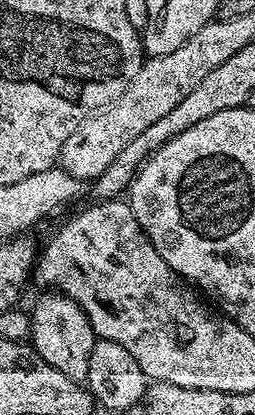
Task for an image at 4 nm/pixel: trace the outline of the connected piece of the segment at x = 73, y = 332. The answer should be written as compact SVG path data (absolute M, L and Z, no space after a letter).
M42 293L35 305L34 311L29 312L30 337L34 352L52 369L60 369L64 377L76 381L79 385L85 384L88 377L88 357L92 353L92 345L96 336L84 309L76 301L61 293Z

